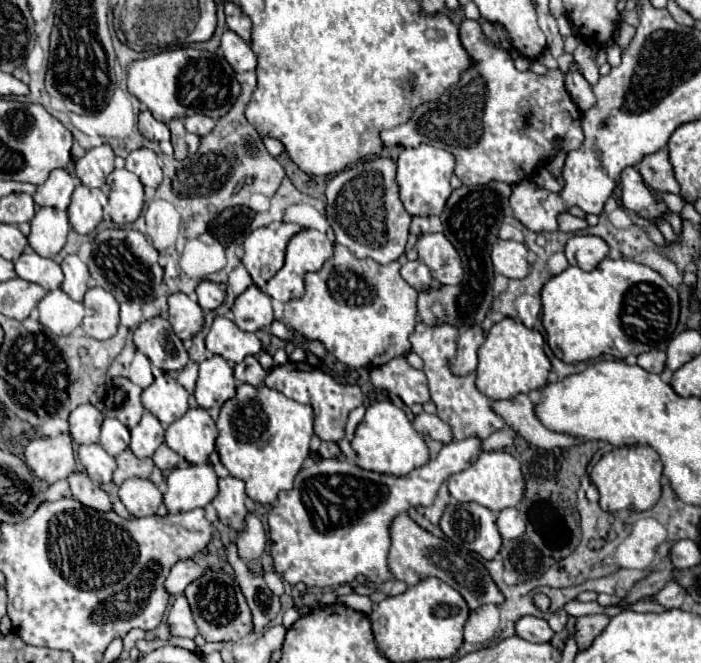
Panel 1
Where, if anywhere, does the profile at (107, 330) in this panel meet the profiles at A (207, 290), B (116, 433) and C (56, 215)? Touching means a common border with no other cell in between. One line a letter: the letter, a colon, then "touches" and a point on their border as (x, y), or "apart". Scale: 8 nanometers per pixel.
A: apart
B: apart
C: apart

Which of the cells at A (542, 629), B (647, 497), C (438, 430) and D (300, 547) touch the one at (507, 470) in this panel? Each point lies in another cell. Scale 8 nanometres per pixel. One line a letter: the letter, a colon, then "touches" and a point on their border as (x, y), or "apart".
A: apart
B: apart
C: apart
D: touches (466, 468)

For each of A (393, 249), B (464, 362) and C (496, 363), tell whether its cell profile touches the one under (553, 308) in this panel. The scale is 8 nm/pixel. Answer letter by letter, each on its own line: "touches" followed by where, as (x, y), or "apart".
A: apart
B: apart
C: touches (545, 338)

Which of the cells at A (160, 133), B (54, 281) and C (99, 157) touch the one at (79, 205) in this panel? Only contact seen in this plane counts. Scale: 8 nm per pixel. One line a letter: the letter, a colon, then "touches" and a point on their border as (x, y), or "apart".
A: apart
B: apart
C: touches (90, 186)

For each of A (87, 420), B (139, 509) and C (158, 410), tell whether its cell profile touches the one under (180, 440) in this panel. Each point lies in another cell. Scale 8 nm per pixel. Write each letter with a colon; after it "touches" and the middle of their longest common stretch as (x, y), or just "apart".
A: apart
B: apart
C: touches (178, 418)

